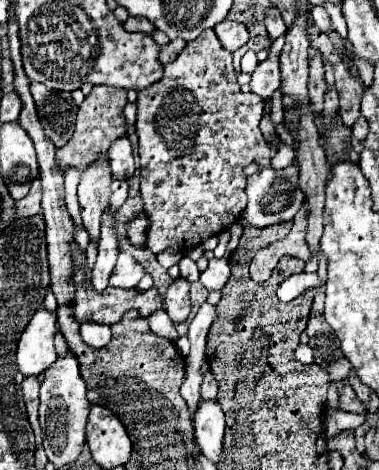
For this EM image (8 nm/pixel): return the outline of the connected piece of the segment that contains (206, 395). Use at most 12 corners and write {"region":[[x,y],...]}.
{"region":[[211,373],[203,377],[201,397],[217,401],[219,385]]}

